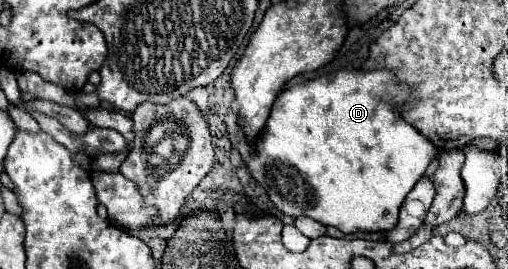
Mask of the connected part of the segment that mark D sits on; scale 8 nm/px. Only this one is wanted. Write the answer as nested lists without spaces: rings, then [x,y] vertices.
[[[342,69],[332,75],[320,75],[312,81],[284,89],[276,97],[270,117],[258,137],[246,141],[244,133],[238,131],[234,147],[240,151],[250,175],[266,189],[272,205],[280,213],[294,219],[306,215],[322,225],[332,225],[342,233],[384,233],[396,227],[402,201],[438,153],[436,147],[400,115],[400,109],[410,95],[410,85],[394,81],[394,75],[388,69]]]

